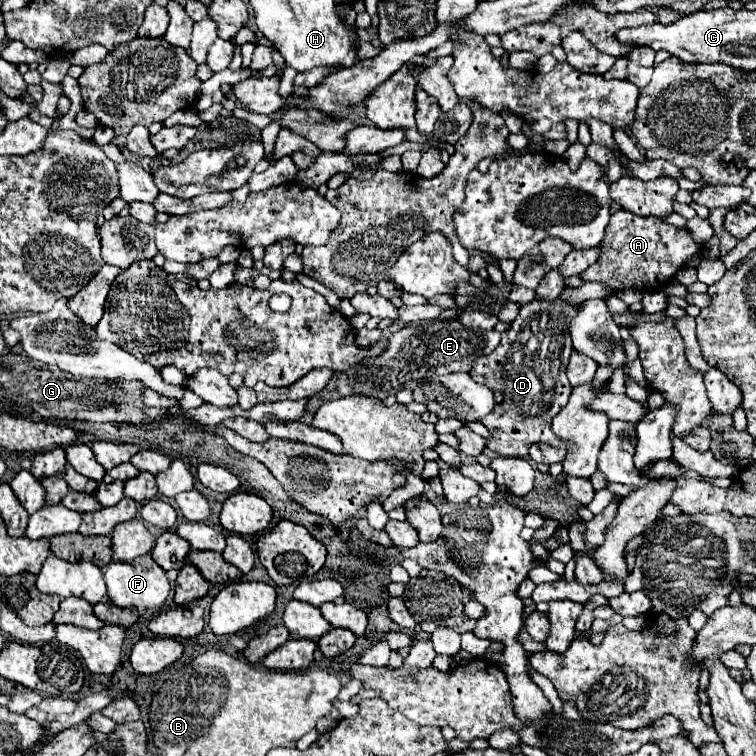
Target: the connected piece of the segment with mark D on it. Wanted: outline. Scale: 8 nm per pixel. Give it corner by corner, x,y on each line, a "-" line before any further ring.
562,298
556,302
528,302
520,308
510,328
502,332
498,348
474,362
470,370
472,378
478,384
488,386
496,400
494,412
482,422
492,434
492,440
488,440
486,446
496,454
524,458
528,446
536,442
568,448
568,442
560,442
560,438
552,434
552,418
566,406
572,390
572,386
568,386
568,378
564,378
564,370
572,354
568,322
580,306
582,304
570,304

